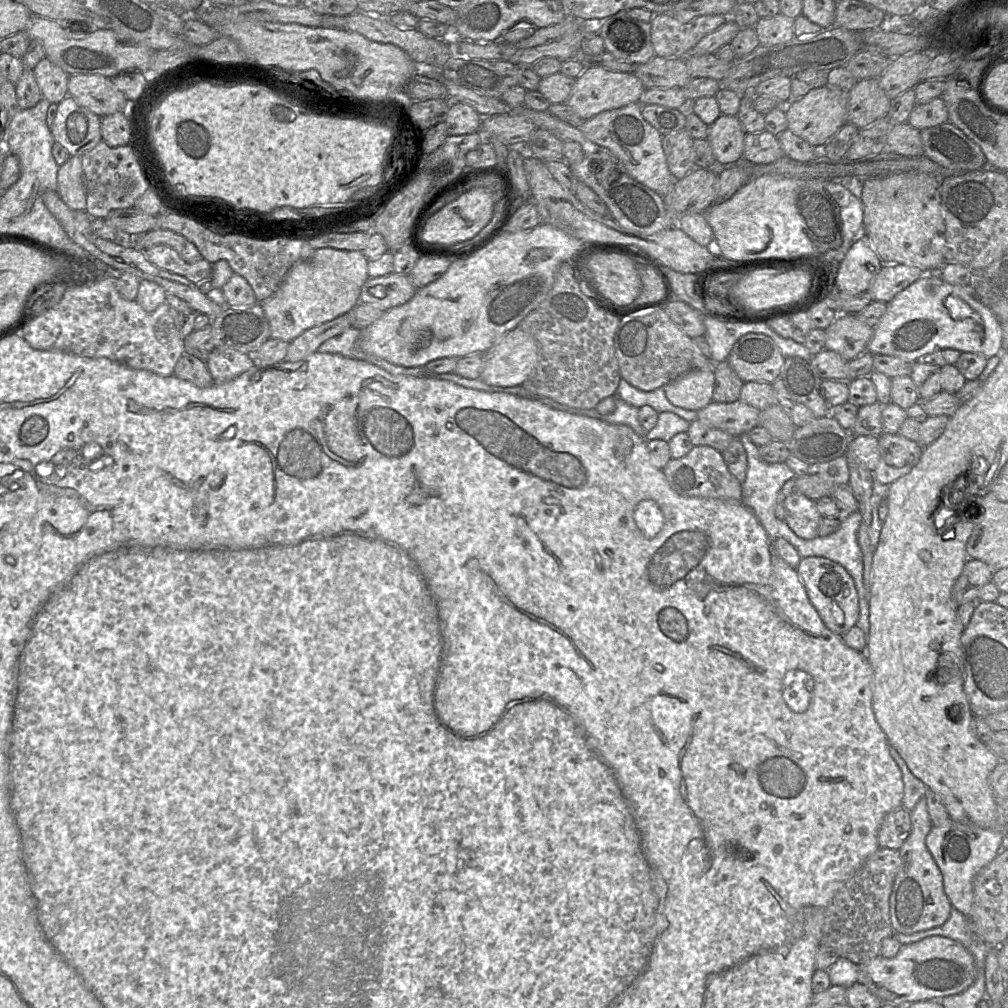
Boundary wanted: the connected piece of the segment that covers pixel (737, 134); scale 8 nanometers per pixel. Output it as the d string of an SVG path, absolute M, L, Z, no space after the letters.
M722 113L708 126L706 139L718 165L732 166L742 160L745 133L736 116Z

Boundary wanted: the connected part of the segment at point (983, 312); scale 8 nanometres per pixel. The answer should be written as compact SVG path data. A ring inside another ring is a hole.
M924 273L887 303L884 315L874 326L867 351L911 362L943 349L977 353L989 359L1000 355L1002 340L1003 330L998 318L973 295L971 285L952 285Z

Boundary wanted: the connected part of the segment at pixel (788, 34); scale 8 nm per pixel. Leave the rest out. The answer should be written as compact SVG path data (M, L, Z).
M781 13L769 18L760 18L753 28L760 45L763 46L786 43L795 37L794 20Z

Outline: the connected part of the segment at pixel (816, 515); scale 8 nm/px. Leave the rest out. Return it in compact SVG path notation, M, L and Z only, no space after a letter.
M792 492L783 499L785 523L802 539L813 539L817 535L822 519L816 502L806 496Z

